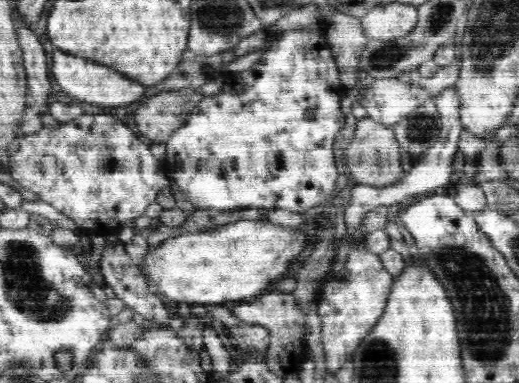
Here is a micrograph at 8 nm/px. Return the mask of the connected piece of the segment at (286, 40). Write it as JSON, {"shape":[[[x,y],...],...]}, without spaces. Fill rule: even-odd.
{"shape":[[[315,28],[285,31],[275,38],[275,46],[269,48],[269,52],[263,56],[263,60],[255,66],[251,66],[245,72],[233,74],[231,82],[223,86],[223,90],[215,96],[205,97],[195,110],[191,110],[187,122],[179,127],[166,142],[166,159],[159,161],[159,168],[168,174],[168,178],[183,192],[184,196],[192,202],[197,209],[233,210],[235,208],[257,207],[260,209],[281,208],[289,212],[303,213],[309,208],[318,206],[331,195],[335,189],[335,183],[339,177],[337,164],[335,163],[335,136],[343,128],[346,116],[341,111],[341,94],[335,88],[341,88],[338,64],[331,56],[331,48],[327,44],[326,34]],[[307,112],[314,112],[314,119],[307,119]]]}

